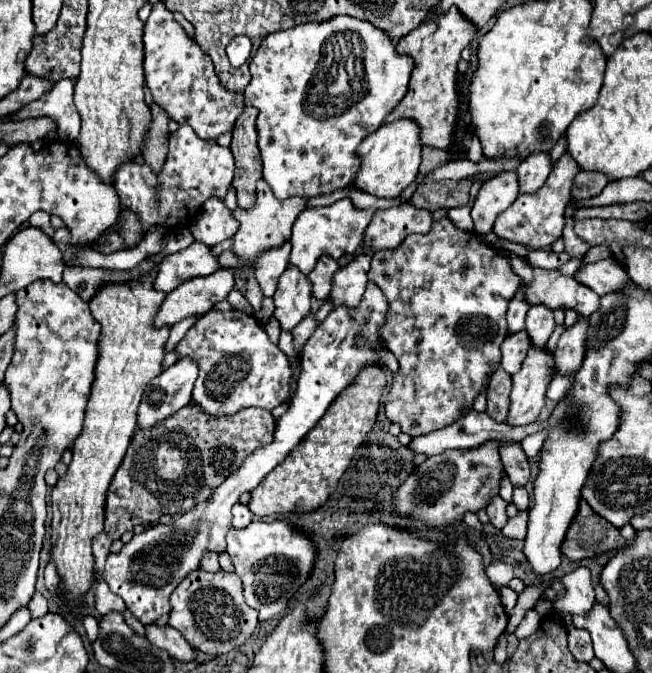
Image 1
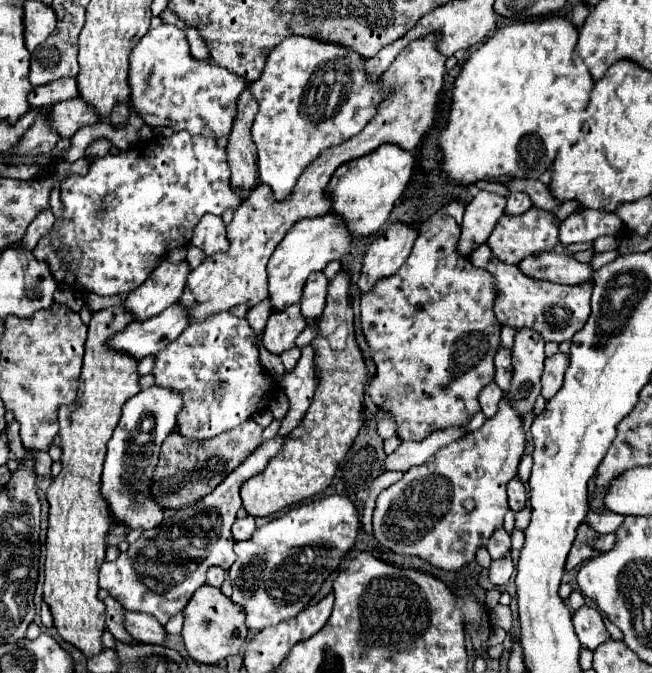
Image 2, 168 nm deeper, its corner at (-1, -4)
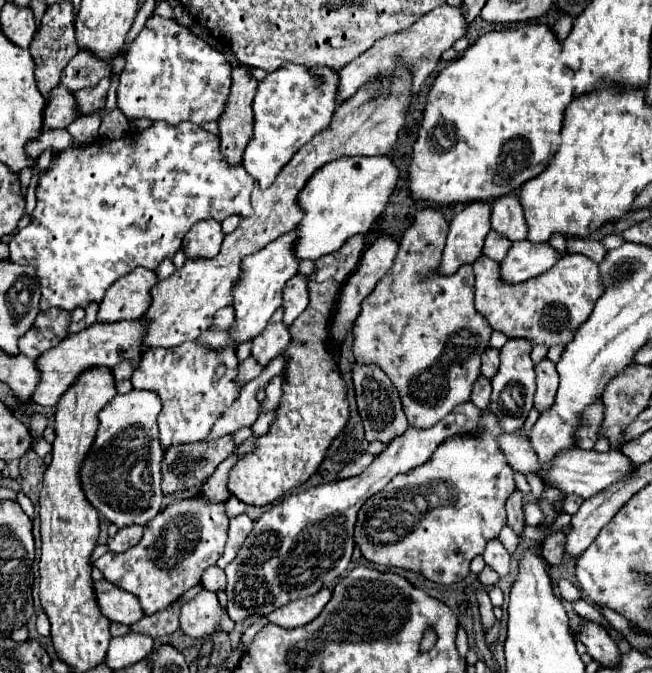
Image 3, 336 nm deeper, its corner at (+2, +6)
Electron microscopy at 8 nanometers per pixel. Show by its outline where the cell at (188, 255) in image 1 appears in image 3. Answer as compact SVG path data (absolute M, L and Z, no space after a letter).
M136 268L132 274L114 282L98 308L98 322L138 320L148 308L148 290L156 282L156 272L144 268Z

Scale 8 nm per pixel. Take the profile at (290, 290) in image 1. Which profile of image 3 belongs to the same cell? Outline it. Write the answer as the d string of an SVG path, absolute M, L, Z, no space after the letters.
M276 310L268 322L268 326L260 332L258 338L254 338L252 342L252 358L266 368L270 364L270 360L282 356L286 352L290 344L290 332L288 326L284 326L282 322L282 314L280 310Z

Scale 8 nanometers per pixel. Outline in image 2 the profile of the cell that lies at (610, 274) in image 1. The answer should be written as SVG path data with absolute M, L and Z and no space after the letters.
M541 252L527 256L519 262L519 268L529 276L551 280L557 284L583 284L593 282L593 268L581 264L563 252Z

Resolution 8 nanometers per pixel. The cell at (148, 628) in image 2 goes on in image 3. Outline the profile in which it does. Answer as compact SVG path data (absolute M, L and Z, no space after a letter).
M108 580L94 582L94 596L96 596L96 604L100 612L112 622L132 626L144 616L136 598L132 598L132 594L124 592L122 588L114 586Z

